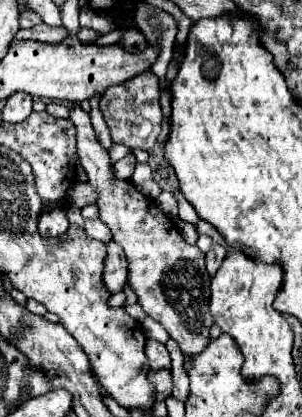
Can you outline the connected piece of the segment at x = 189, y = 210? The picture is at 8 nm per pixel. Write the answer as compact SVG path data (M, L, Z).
M176 191L176 199L178 199L178 203L180 203L180 219L182 219L184 223L196 225L196 223L198 223L198 215L194 213L194 207L182 197L180 191Z

